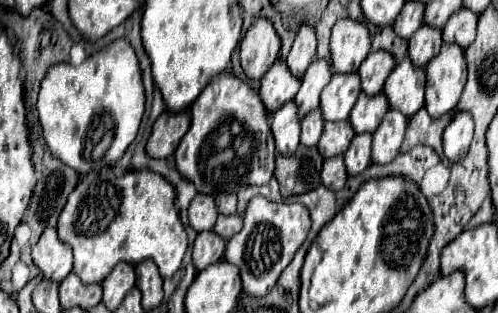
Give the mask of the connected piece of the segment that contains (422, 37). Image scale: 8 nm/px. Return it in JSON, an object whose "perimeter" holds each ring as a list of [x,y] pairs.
{"perimeter":[[[421,25],[409,39],[409,59],[415,67],[425,67],[441,49],[441,29]]]}

